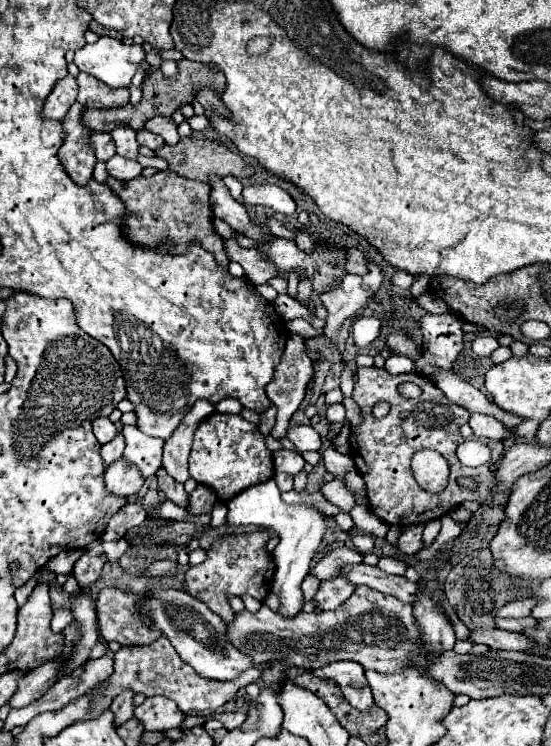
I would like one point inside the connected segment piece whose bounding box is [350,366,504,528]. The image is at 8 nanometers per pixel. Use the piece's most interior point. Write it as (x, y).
(381, 448)

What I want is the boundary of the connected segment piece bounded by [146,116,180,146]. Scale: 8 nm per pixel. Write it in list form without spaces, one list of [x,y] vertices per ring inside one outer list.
[[[156,116],[156,118],[148,120],[146,122],[146,130],[154,132],[154,134],[160,134],[164,138],[164,142],[170,144],[170,146],[174,146],[180,140],[180,136],[176,132],[174,120],[172,118],[166,118],[166,116]]]

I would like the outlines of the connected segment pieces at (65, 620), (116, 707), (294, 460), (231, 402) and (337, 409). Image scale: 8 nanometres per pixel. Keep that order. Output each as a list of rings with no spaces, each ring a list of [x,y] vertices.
[[[56,610],[53,613],[51,628],[55,633],[61,632],[73,621],[72,613],[69,610]]]
[[[122,692],[114,698],[110,710],[114,712],[114,722],[116,726],[122,726],[124,722],[128,722],[134,716],[134,704],[132,704],[132,692]]]
[[[278,450],[272,454],[274,456],[274,466],[276,466],[276,472],[286,472],[286,474],[292,474],[296,476],[302,468],[304,468],[304,458],[290,452],[290,450]]]
[[[226,398],[226,400],[218,402],[218,404],[214,406],[214,410],[216,410],[216,412],[222,412],[222,414],[240,414],[242,404],[240,404],[238,400],[234,400],[234,398]]]
[[[330,404],[326,406],[326,418],[328,422],[342,422],[344,418],[344,406],[342,404]]]

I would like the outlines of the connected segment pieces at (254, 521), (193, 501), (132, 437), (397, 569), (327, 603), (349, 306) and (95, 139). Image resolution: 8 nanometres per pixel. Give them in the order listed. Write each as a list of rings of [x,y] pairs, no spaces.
[[[268,480],[266,484],[258,484],[258,488],[246,488],[242,496],[234,496],[234,500],[226,502],[228,514],[226,514],[226,524],[232,526],[254,525],[272,528],[280,536],[280,544],[274,548],[274,562],[276,562],[276,574],[274,574],[274,584],[272,584],[272,594],[278,596],[280,616],[296,616],[302,606],[304,606],[304,596],[302,596],[302,580],[310,572],[310,560],[316,554],[322,536],[326,532],[326,520],[316,508],[310,508],[308,504],[286,504],[280,498],[280,490],[276,482]]]
[[[198,484],[196,490],[190,494],[190,500],[188,500],[188,508],[186,512],[190,516],[200,516],[200,514],[208,514],[212,510],[216,502],[216,496],[214,496],[214,490],[212,488],[206,488],[204,484]]]
[[[124,426],[122,434],[126,438],[126,450],[124,458],[132,464],[136,464],[144,478],[150,478],[156,474],[156,470],[162,466],[162,438],[152,438],[144,432],[140,432],[136,426]]]
[[[380,557],[377,566],[388,574],[404,576],[406,565],[391,557]]]
[[[334,578],[334,580],[324,580],[320,582],[318,592],[314,598],[306,604],[310,610],[336,610],[342,606],[354,592],[354,584],[350,584],[346,578]]]
[[[372,260],[366,264],[366,268],[368,272],[362,276],[346,274],[340,288],[336,288],[334,294],[330,292],[320,296],[320,300],[328,310],[328,318],[324,326],[324,336],[328,340],[334,340],[338,336],[338,328],[342,326],[342,322],[354,316],[358,310],[362,310],[366,300],[382,286],[384,280],[382,268],[378,268]]]
[[[94,132],[90,140],[94,144],[94,150],[96,150],[96,156],[100,162],[108,162],[116,154],[116,146],[114,146],[114,140],[110,134]]]

